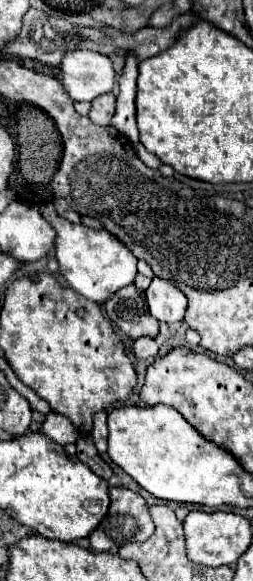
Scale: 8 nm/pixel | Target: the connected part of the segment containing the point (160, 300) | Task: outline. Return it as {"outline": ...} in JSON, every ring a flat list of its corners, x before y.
{"outline":[[152,278,152,284,146,290,146,302,150,308,150,314,166,324,182,322,186,312,186,296,170,282,162,278]]}

